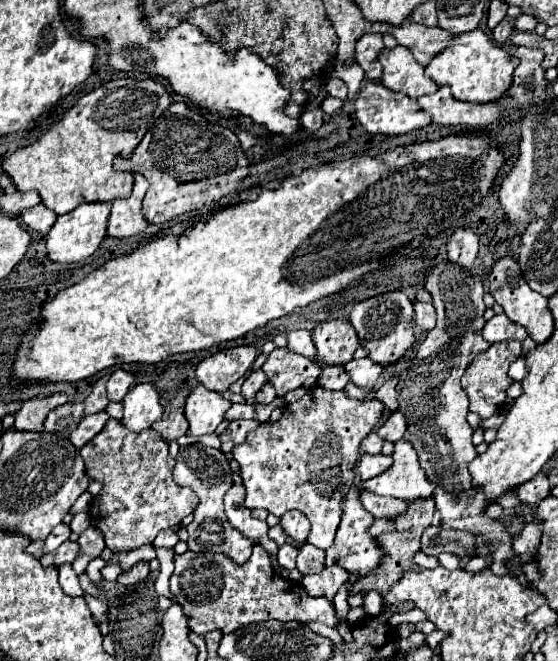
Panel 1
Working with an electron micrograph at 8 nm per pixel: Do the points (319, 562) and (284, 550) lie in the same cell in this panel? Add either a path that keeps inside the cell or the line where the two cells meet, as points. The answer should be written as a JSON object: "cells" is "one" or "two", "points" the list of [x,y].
{"cells":"two","points":[[296,568],[298,546]]}

